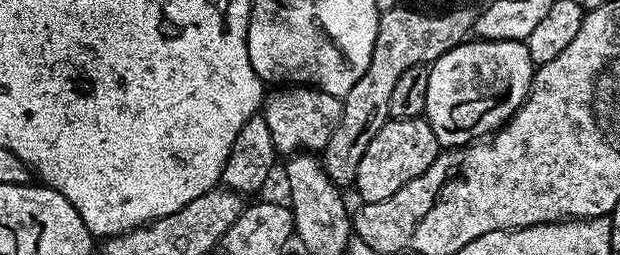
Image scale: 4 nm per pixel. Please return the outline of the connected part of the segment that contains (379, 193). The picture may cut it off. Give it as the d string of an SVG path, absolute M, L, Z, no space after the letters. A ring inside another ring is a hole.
M423 117L394 118L385 122L374 140L370 140L370 148L366 148L362 156L362 164L358 164L354 190L360 193L359 201L377 202L386 200L386 196L394 196L394 192L410 184L414 176L422 176L440 153L441 144Z

